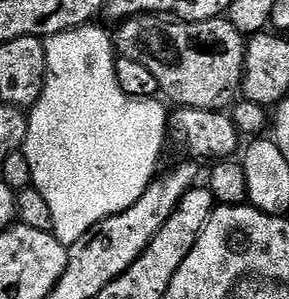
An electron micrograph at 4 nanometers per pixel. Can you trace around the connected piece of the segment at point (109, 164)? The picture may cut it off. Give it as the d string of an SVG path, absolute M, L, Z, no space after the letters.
M92 22L83 25L82 28L75 28L72 32L62 32L56 36L48 36L43 40L43 45L47 53L45 62L47 63L47 77L41 98L30 109L27 122L27 137L23 143L21 151L25 158L29 158L29 170L33 170L33 186L45 197L45 202L53 214L53 232L61 243L74 246L79 240L84 239L88 234L95 231L102 220L107 220L111 216L121 214L145 194L145 190L156 179L157 171L155 167L159 164L159 155L163 152L163 143L166 145L169 140L169 112L163 109L164 101L159 98L150 100L135 100L132 96L127 96L125 90L117 82L115 73L115 61L117 59L117 49L113 43L112 33L106 32L103 28L98 28L98 23Z

